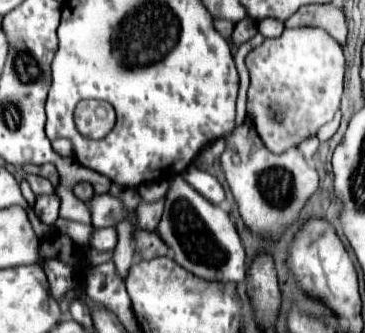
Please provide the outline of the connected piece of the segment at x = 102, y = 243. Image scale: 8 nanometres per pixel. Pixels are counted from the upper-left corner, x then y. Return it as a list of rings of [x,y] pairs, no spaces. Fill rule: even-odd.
[[[106,227],[106,229],[94,229],[90,235],[90,247],[102,253],[108,253],[116,247],[118,243],[118,233],[114,227]]]

